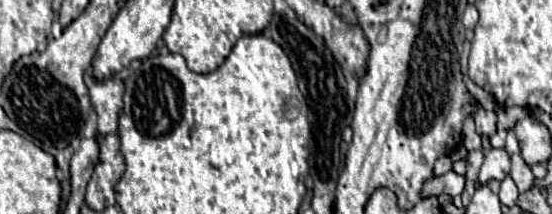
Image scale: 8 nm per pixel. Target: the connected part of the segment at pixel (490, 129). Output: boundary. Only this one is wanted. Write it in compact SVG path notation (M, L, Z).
M483 108L476 110L474 115L476 132L480 135L492 136L497 131L497 114L495 111L487 111Z

